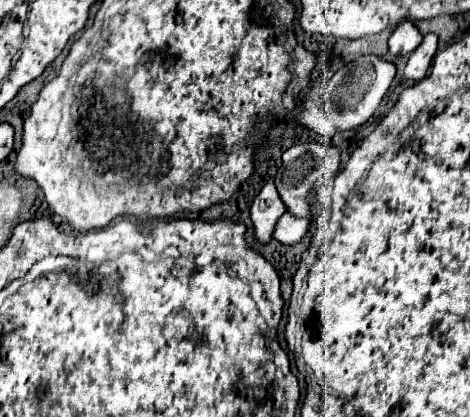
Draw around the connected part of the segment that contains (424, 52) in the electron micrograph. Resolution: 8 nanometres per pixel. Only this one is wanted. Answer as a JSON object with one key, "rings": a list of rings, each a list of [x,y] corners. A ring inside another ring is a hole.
{"rings":[[[434,33],[424,35],[418,49],[414,49],[414,53],[410,55],[410,59],[406,63],[406,69],[404,69],[404,75],[412,81],[424,79],[434,55],[436,55],[436,47],[438,47],[438,37]]]}

